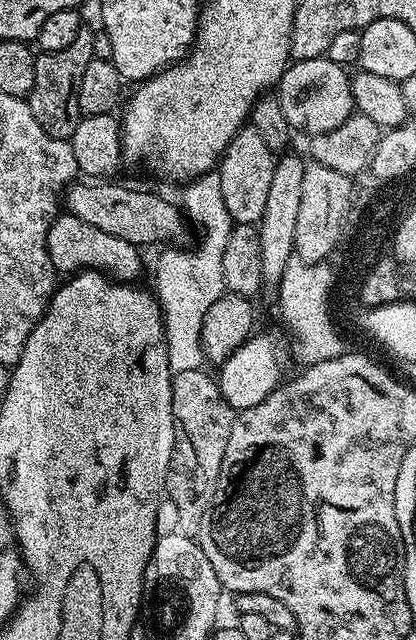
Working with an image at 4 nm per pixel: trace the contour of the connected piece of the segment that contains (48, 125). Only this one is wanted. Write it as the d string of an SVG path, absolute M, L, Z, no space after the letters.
M82 28L75 41L68 48L59 52L41 52L35 57L35 84L31 84L31 92L27 96L31 116L39 120L39 124L53 138L72 139L79 121L79 111L75 101L79 76L87 69L93 58L94 31Z

